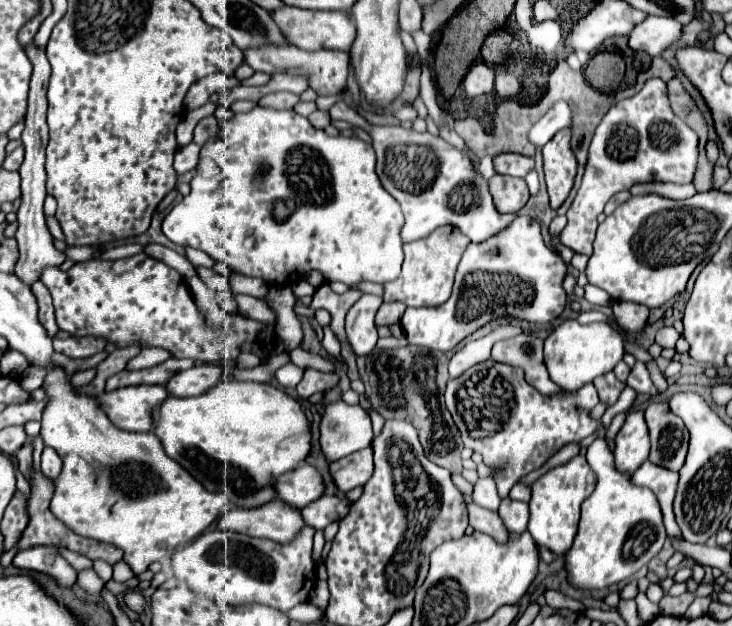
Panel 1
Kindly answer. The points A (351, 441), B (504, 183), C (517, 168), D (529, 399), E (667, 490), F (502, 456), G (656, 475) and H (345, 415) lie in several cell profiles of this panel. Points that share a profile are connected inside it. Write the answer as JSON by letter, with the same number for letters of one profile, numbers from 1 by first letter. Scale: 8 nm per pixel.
{"A":1,"B":2,"C":3,"D":4,"E":5,"F":4,"G":5,"H":1}

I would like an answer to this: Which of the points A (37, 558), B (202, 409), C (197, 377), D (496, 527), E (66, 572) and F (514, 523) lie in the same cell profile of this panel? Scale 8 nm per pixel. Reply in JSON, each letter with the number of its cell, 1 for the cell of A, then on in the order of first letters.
{"A":1,"B":2,"C":3,"D":4,"E":1,"F":5}

